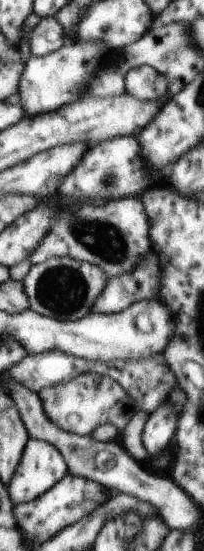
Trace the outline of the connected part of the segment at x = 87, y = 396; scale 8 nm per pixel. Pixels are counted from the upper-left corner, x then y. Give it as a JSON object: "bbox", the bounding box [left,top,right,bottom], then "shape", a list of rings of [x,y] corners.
{"bbox":[40,372,139,436],"shape":[[[86,372],[72,378],[70,382],[56,384],[44,388],[40,394],[40,402],[46,416],[62,430],[84,436],[90,436],[102,424],[112,424],[118,430],[124,430],[133,419],[139,404],[130,394],[110,376],[102,376],[96,372]]]}

